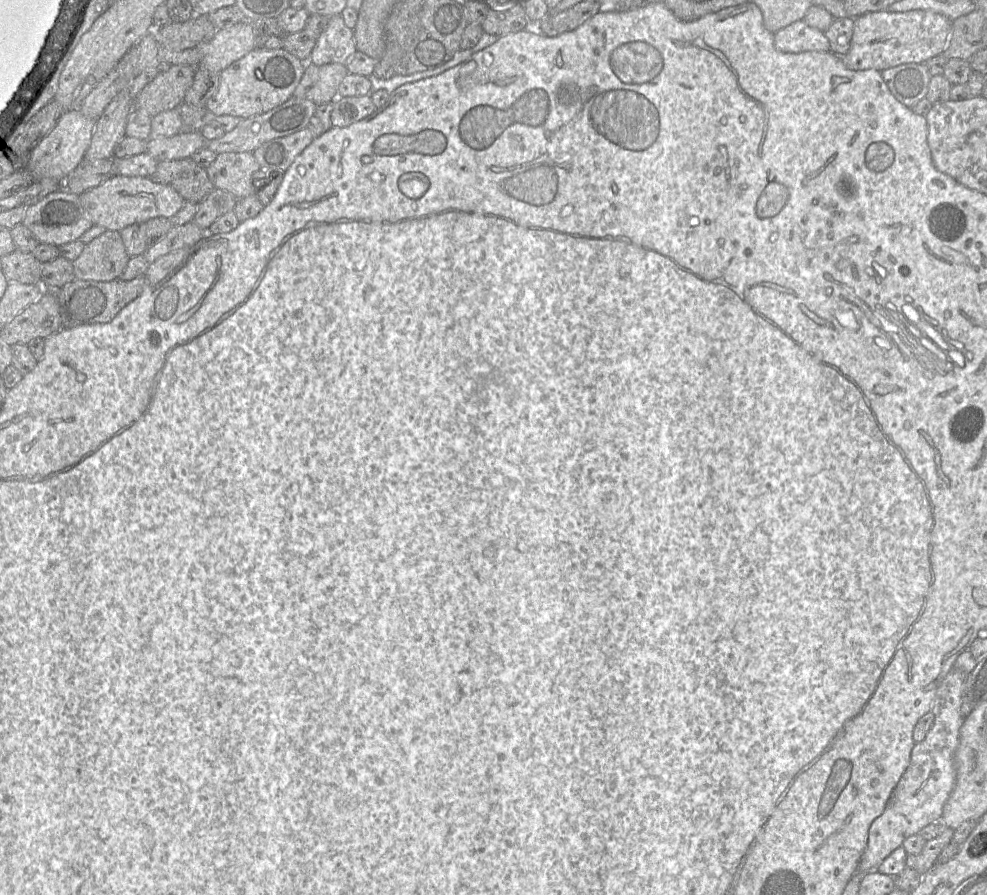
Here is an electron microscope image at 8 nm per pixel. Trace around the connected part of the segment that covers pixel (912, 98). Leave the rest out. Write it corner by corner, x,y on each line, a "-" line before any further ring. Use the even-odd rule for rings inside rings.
901,64
881,71
881,76
891,94
908,108
926,97
932,77
924,64

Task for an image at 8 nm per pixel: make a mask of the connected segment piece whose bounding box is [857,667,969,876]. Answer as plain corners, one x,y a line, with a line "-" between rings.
954,667
938,686
930,711
934,715
933,724
926,737
914,745
908,768
893,790
883,813
872,822
857,874
862,876
868,871
877,870
886,857
902,846
906,838
918,834
931,823
941,821
944,805
956,783
955,754
965,719
962,699
968,674

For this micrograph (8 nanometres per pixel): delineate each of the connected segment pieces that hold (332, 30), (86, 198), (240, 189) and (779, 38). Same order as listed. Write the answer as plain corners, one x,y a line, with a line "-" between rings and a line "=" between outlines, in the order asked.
341,14
330,16
325,30
316,38
308,62
314,65
346,65
356,52
354,31
347,27
=
113,175
101,185
81,196
81,202
94,226
120,231
153,218
171,218
186,203
171,186
157,183
151,177
=
217,153
216,159
206,168
208,176
217,189
233,194
237,199
256,195
252,183
253,174
260,168
253,153
=
803,19
774,33
774,45
780,52
830,51
829,40
824,32
808,26

